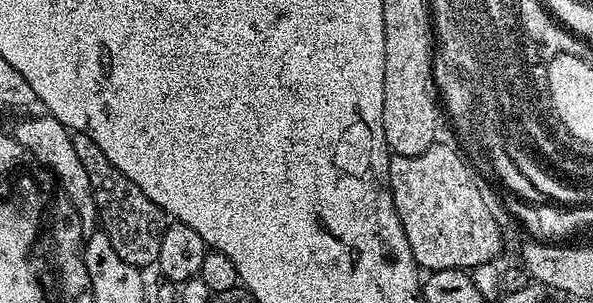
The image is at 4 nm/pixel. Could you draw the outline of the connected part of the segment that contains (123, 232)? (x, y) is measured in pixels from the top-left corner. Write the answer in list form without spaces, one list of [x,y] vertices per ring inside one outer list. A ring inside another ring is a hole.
[[[86,132],[73,133],[72,147],[76,149],[84,171],[88,173],[88,182],[92,182],[92,198],[98,211],[97,223],[101,231],[108,234],[112,250],[116,250],[124,262],[136,269],[146,270],[157,265],[160,241],[164,238],[168,223],[166,213],[156,206],[156,202],[152,202],[152,198],[148,198],[148,194],[144,194],[144,190],[140,190],[140,186],[136,186],[136,182],[124,178],[124,174],[120,174],[120,170],[108,162],[104,150],[100,150],[100,146],[96,146],[96,142],[92,142]]]

